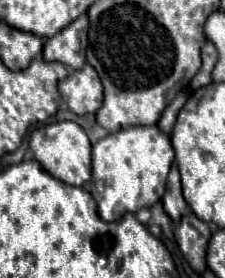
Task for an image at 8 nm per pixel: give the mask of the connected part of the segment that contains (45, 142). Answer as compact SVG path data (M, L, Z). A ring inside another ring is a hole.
M54 122L36 128L30 134L30 150L42 168L54 178L72 186L82 186L90 180L90 140L84 128L80 128L76 122Z

